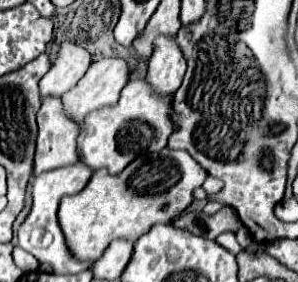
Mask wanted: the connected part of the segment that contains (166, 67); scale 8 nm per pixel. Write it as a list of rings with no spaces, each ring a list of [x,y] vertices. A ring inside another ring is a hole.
[[[157,36],[147,72],[147,82],[153,92],[159,96],[171,96],[181,86],[185,68],[187,64],[175,36]]]

